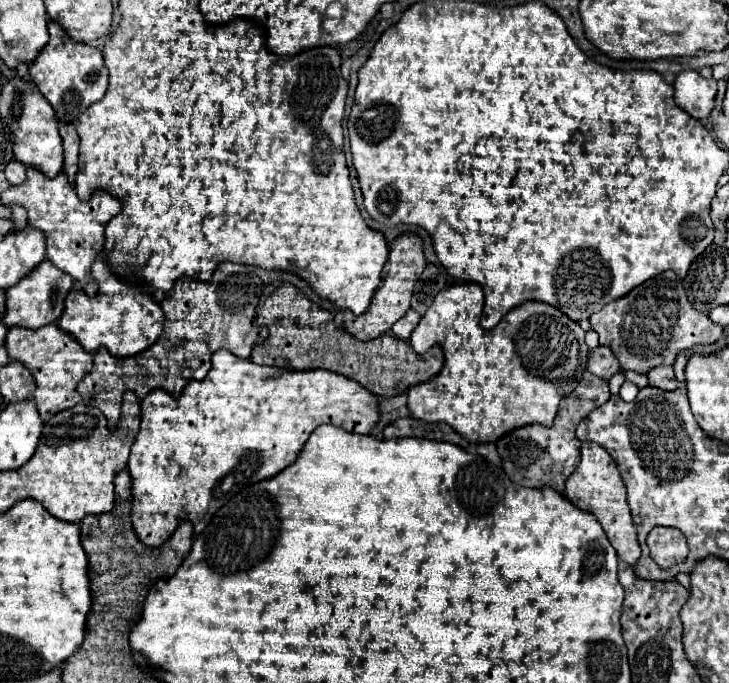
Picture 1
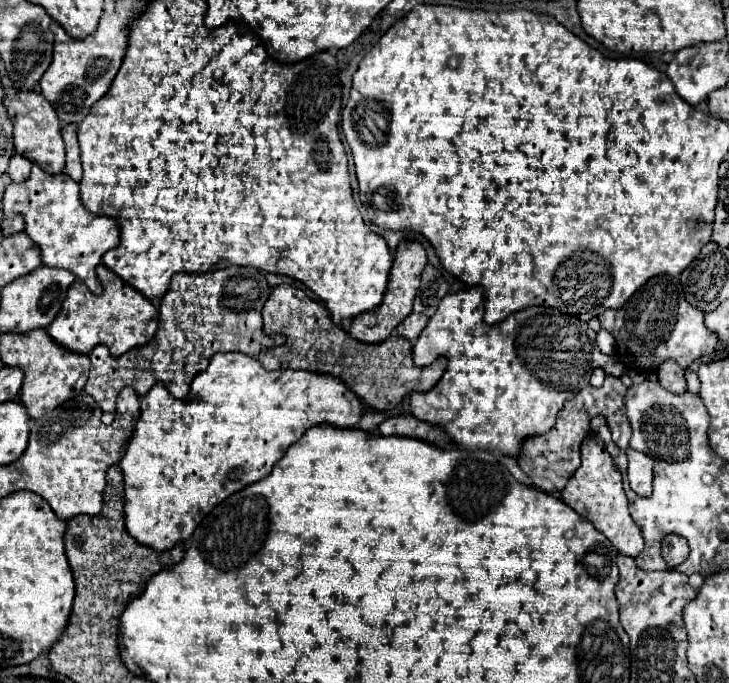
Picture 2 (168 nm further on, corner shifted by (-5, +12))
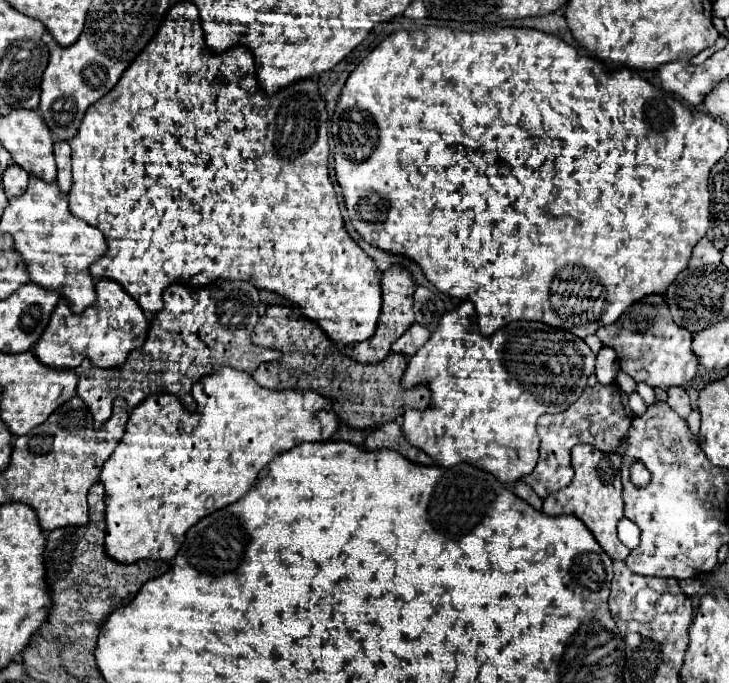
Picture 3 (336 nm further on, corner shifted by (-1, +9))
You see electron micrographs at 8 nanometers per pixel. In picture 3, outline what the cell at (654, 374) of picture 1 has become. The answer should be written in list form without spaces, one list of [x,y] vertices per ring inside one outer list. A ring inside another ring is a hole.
[[[671,387],[671,391],[667,389],[667,395],[669,395],[669,401],[667,405],[677,413],[681,415],[681,419],[687,419],[687,415],[691,413],[691,403],[689,403],[689,395],[683,387]]]

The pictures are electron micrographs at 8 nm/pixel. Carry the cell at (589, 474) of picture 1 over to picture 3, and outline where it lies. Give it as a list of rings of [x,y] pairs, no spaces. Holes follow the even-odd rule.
[[[577,445],[571,451],[571,467],[575,469],[575,477],[573,481],[557,491],[551,493],[545,501],[543,501],[543,513],[557,517],[557,515],[573,515],[577,519],[581,519],[585,523],[585,527],[593,533],[595,541],[601,545],[601,549],[613,559],[613,561],[625,561],[629,555],[629,549],[617,539],[617,521],[623,517],[623,497],[621,497],[621,455],[619,453],[603,453],[591,445]]]

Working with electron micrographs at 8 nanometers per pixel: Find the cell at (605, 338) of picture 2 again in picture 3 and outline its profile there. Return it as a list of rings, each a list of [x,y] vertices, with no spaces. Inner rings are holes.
[[[601,347],[599,355],[597,355],[597,363],[595,363],[597,371],[597,381],[601,385],[611,385],[615,383],[615,375],[619,373],[619,361],[617,361],[617,353],[611,347]]]

